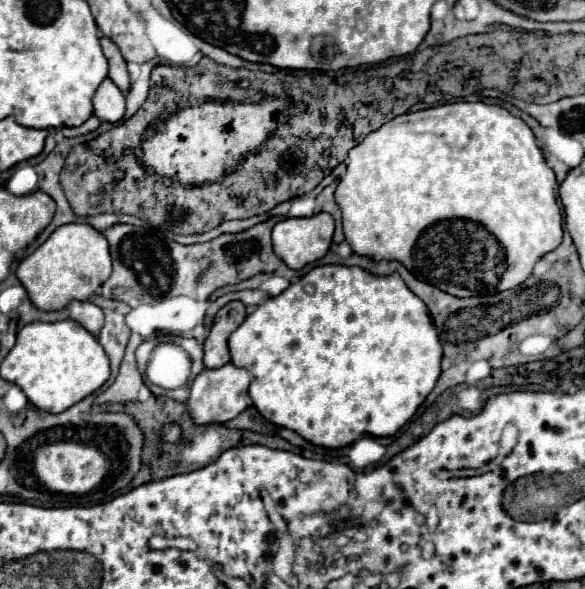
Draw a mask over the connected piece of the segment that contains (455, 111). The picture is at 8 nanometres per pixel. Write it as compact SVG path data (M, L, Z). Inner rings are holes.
M453 102L419 112L407 112L383 124L379 130L367 134L355 148L349 150L347 172L335 190L335 200L343 212L343 232L353 252L371 256L375 260L399 260L407 270L411 270L411 274L415 274L417 280L433 284L435 288L459 298L517 288L529 278L535 262L561 244L563 236L561 208L555 198L555 174L545 162L543 152L535 142L535 134L521 118L515 118L505 108L489 106L483 102Z

